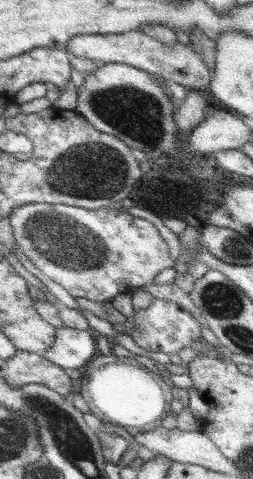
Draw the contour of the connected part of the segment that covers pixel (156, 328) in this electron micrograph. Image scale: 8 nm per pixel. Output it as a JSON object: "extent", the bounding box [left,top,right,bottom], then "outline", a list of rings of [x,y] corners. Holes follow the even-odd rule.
{"extent":[130,299,204,356],"outline":[[[156,299],[153,300],[149,307],[135,311],[130,336],[135,340],[142,352],[163,352],[168,356],[177,356],[184,347],[192,345],[198,339],[202,339],[202,330],[204,328],[191,312],[177,307],[175,302]],[[170,305],[173,305],[173,307],[170,307]]]}

